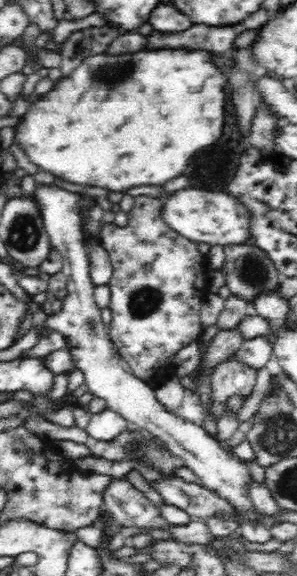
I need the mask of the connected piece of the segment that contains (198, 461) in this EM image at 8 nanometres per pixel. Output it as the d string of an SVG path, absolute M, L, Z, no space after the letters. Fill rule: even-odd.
M36 186L35 198L40 202L40 211L48 232L50 243L56 246L63 257L61 270L66 274L66 289L58 315L49 315L48 326L65 337L66 349L70 354L73 369L81 372L83 383L94 396L101 397L108 408L118 412L130 425L158 439L163 447L181 457L183 466L188 467L200 481L200 485L223 499L238 522L243 538L252 543L268 543L275 538L272 528L260 520L256 504L252 500L254 477L243 459L224 450L218 440L210 437L206 430L170 411L156 401L153 386L138 379L128 370L124 360L118 356L107 332L108 326L100 318L89 276L89 259L85 248L79 209L82 197L58 186Z

